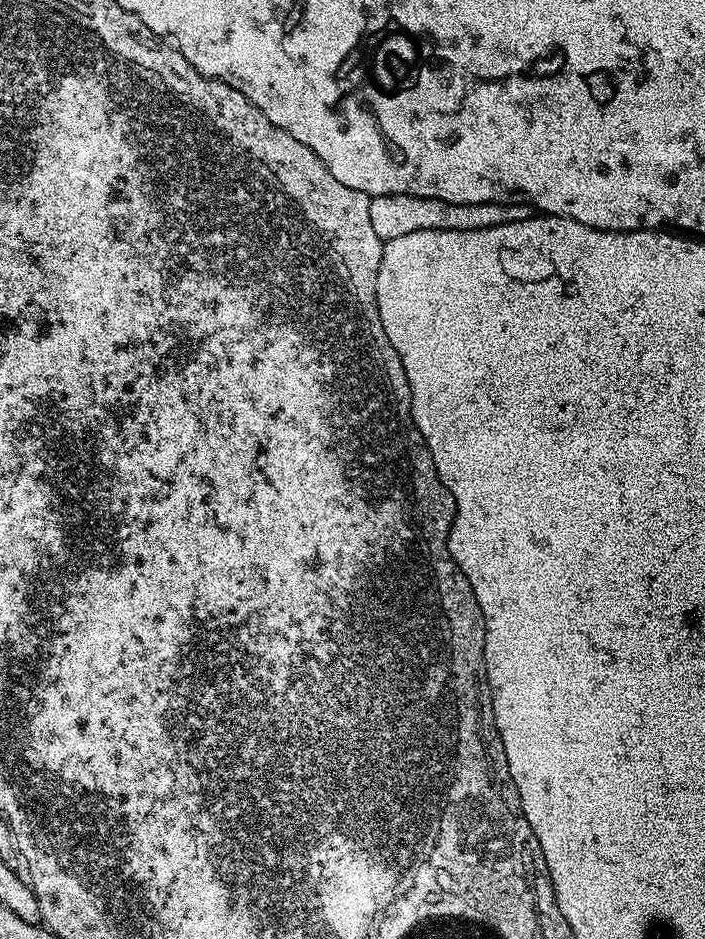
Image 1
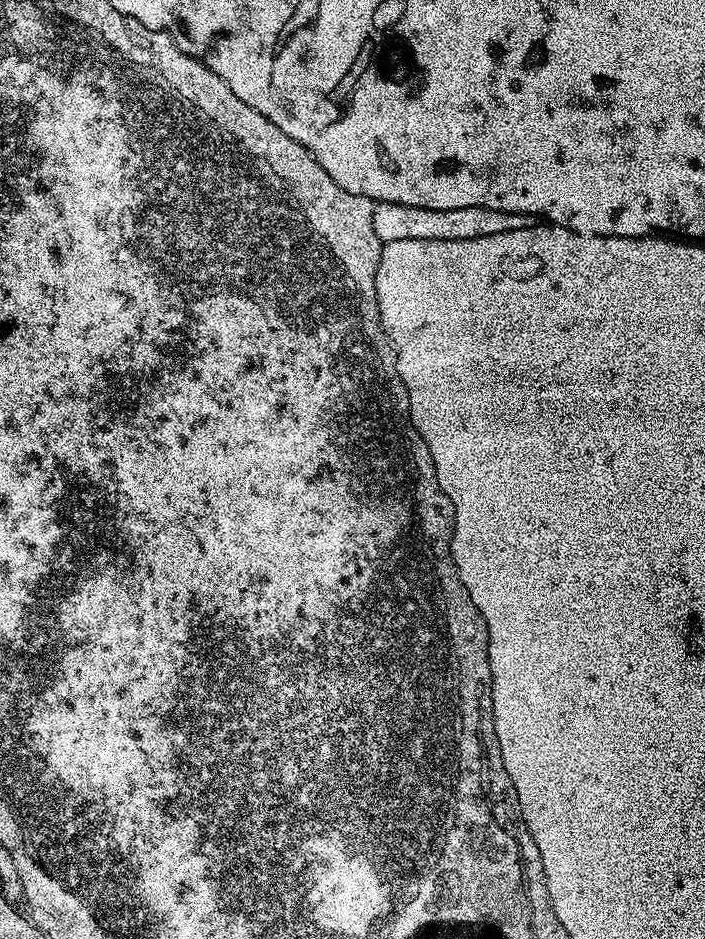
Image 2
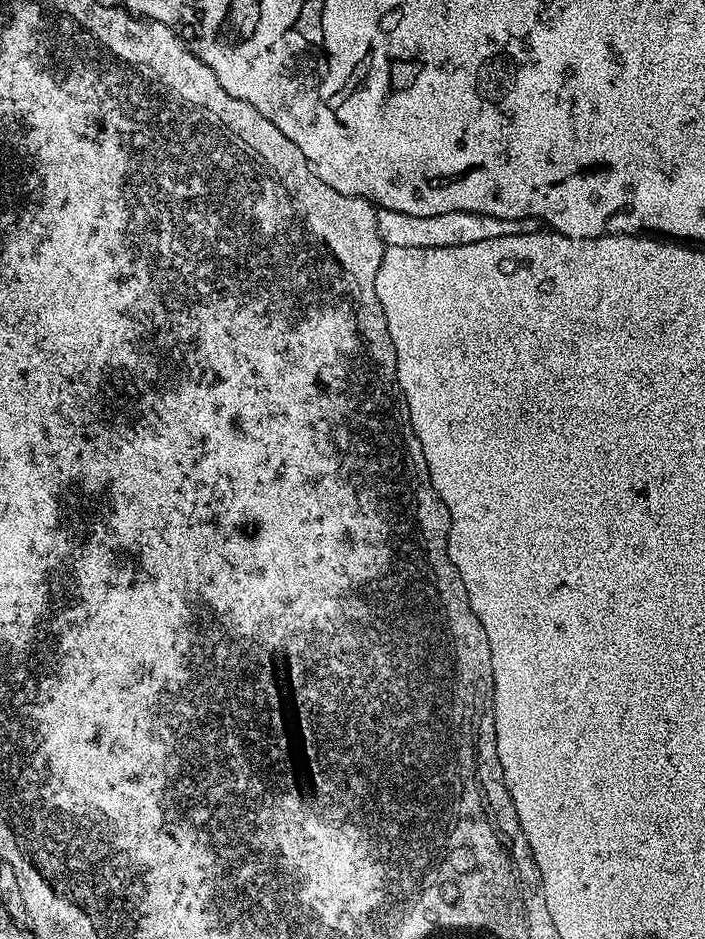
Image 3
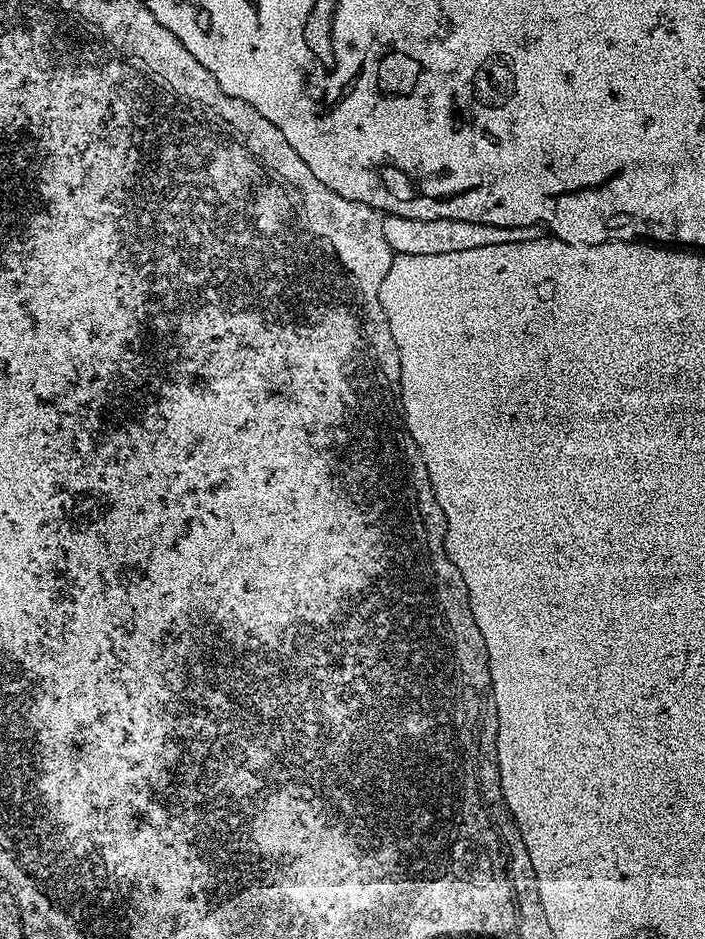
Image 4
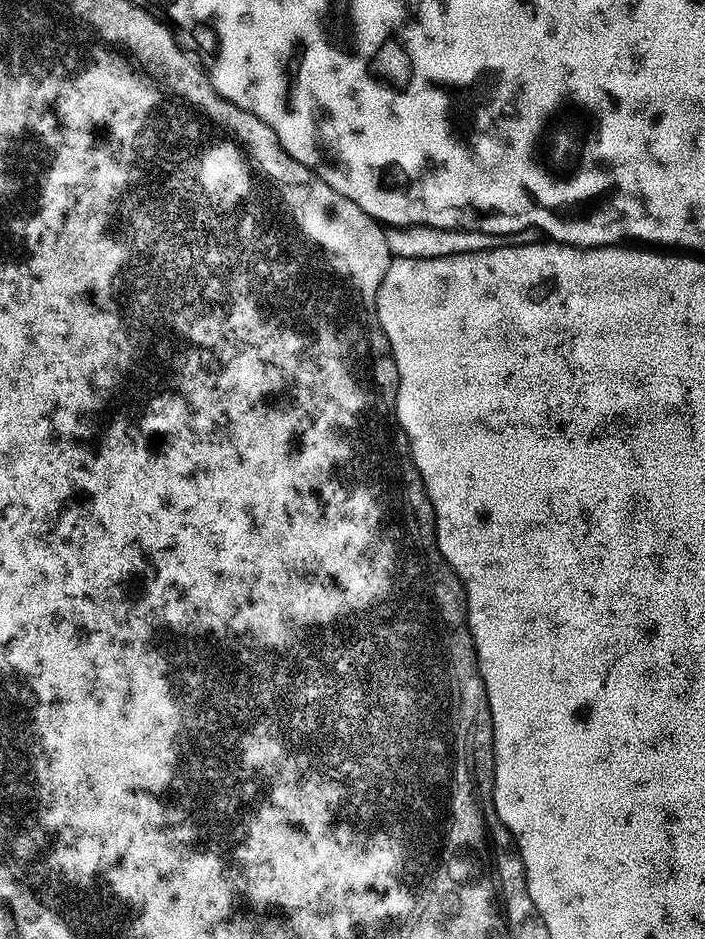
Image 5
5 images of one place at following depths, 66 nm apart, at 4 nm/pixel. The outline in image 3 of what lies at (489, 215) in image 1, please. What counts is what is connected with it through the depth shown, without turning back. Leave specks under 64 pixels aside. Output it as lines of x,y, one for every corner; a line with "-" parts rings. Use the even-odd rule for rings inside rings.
376,208
378,238
385,246
407,248
441,248
442,246
471,246
474,242
487,242
489,238
512,237
519,232
536,234
536,220
524,220
524,224
507,224
507,221
490,218
489,215
455,212
454,214
402,214
402,210

